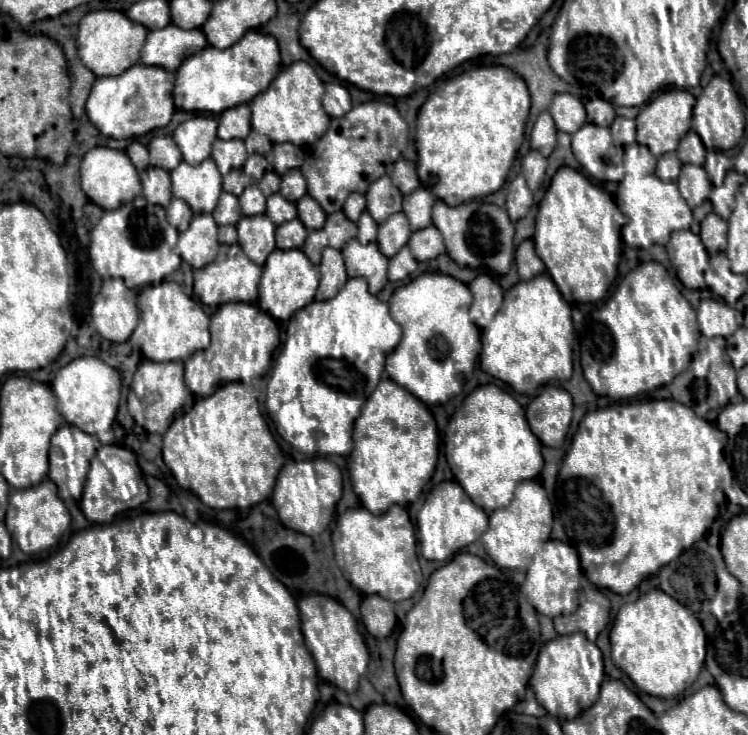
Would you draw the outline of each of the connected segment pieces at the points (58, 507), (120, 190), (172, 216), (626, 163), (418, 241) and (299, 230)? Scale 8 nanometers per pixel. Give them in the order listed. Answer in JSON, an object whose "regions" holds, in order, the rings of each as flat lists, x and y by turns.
{"regions":[[[44,479,40,485,30,489,20,489,10,493,10,505,6,513,6,527,10,535,16,539,20,549,28,555,40,553,58,544,64,533,69,531,71,516,62,499,58,497,58,489,50,479]],[[94,147,84,155,80,163,80,187,92,203,106,211,130,203,136,195,140,195,140,179,130,159,122,151,114,151,108,147]],[[172,199,172,203,166,207,166,215,168,215,168,223,172,227,176,227,178,231,184,231,184,229,188,229,188,223,194,213,182,199]],[[632,143,626,147,624,161,622,161,624,171,632,175,644,175,644,173,654,173,656,169,656,157,648,151,648,147,640,143]],[[428,225,412,233,408,241,408,249,412,251,416,261,430,261,440,253,444,253,444,237,434,225]],[[292,219,276,227,276,247,278,249,298,249,304,245,306,237,308,237,308,229,298,219]]]}

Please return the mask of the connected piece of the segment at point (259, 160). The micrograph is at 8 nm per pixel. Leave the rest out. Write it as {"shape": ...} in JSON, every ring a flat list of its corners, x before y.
{"shape":[[250,155,248,161,244,163,242,171,244,171,248,177,252,177,254,181,258,181,258,179,262,179,262,175,266,173,266,159,264,159,262,155]]}

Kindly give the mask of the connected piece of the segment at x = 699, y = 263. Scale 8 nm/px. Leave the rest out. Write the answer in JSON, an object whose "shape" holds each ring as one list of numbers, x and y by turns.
{"shape":[[688,229,672,233,670,241,666,243,666,253,670,261,676,265,678,279,688,289,706,289,704,271,710,267,710,257,698,235,694,235]]}

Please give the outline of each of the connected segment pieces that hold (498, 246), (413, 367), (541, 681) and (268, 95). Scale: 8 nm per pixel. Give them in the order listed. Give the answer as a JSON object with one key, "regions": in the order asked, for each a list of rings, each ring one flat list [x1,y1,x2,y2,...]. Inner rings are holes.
{"regions":[[[436,201,432,209,432,223,444,233,446,251,458,265,488,269,494,275,504,275,510,269,514,257,514,223,504,213,504,209,480,201,472,201,458,207,448,207,442,201],[464,245,468,247,468,253,464,253]],[[442,273,420,275,418,279,412,279,408,285,398,287,390,299,390,311,394,319,402,325,404,337,400,345,388,353,386,373,392,381,396,381,400,387,416,395,416,399,420,399,426,405,444,403,446,399,458,395,472,377,474,363,480,355,480,333,468,313,470,303,472,303,470,289,464,283,456,281,454,277]],[[572,633,552,639,542,653,538,667,530,679,536,693,536,701,556,719,574,719,582,709,590,707,598,699,600,683,604,679,604,661,600,649,586,639,584,633]],[[304,61,292,63,272,81,268,91,256,95,250,104,253,130,266,135,272,143,296,143,310,145,318,141,328,129,330,117,322,109,324,83,316,77,312,67]]]}

